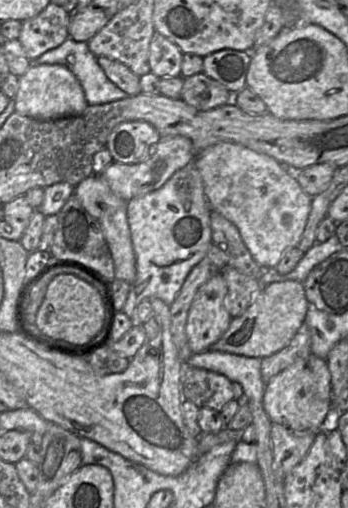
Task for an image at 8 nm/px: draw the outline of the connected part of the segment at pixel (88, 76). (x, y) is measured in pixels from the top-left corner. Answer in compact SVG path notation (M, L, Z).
M67 38L59 47L44 53L32 63L58 64L68 68L80 82L89 105L105 104L129 96L109 80L87 42Z

